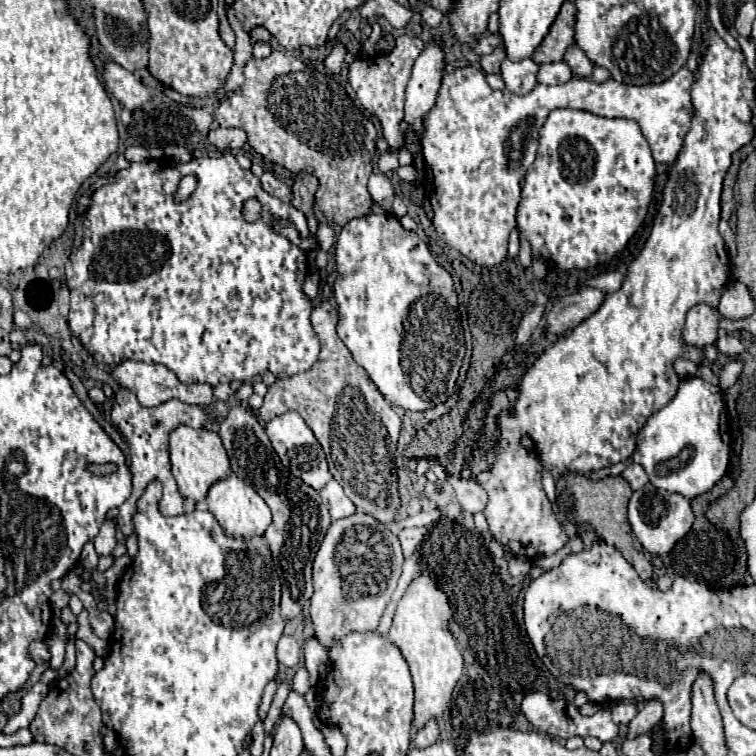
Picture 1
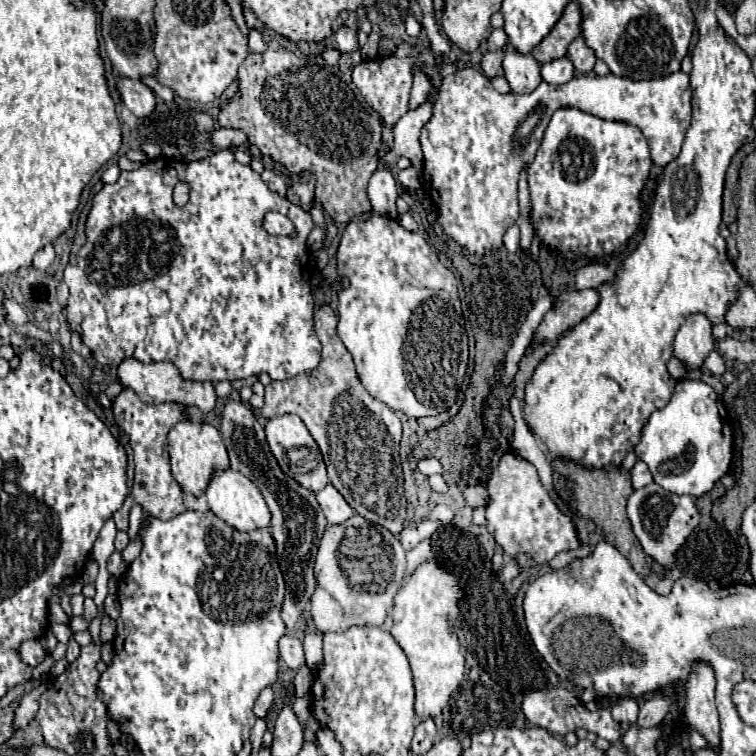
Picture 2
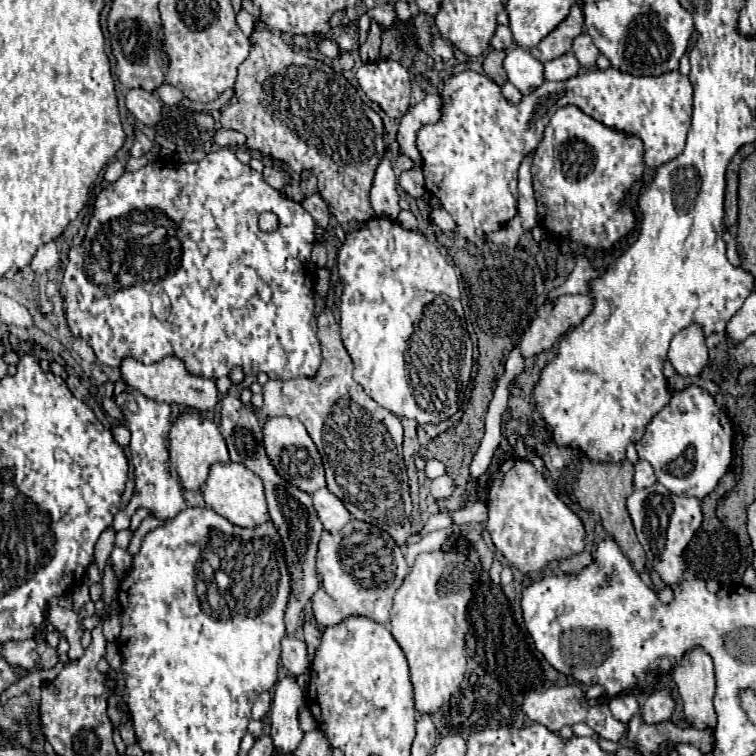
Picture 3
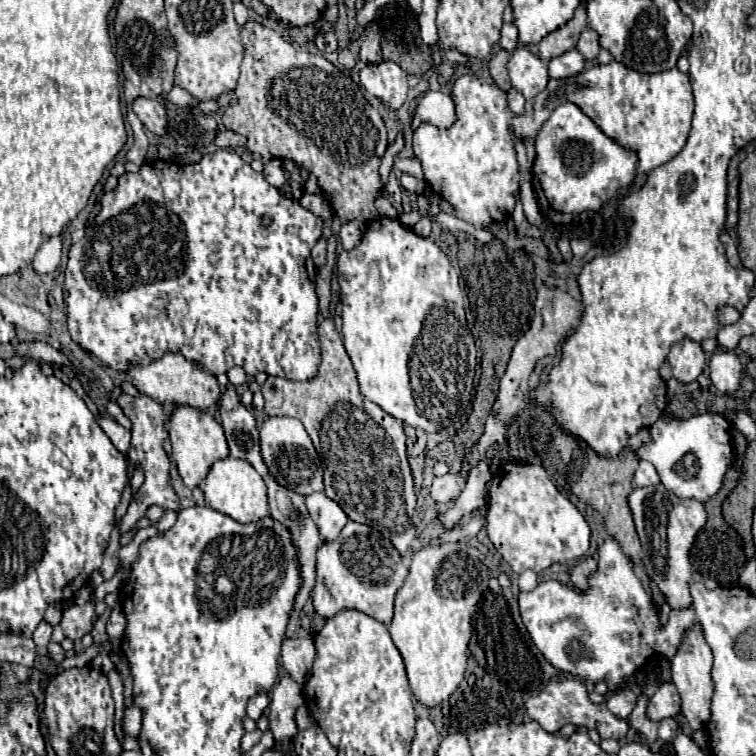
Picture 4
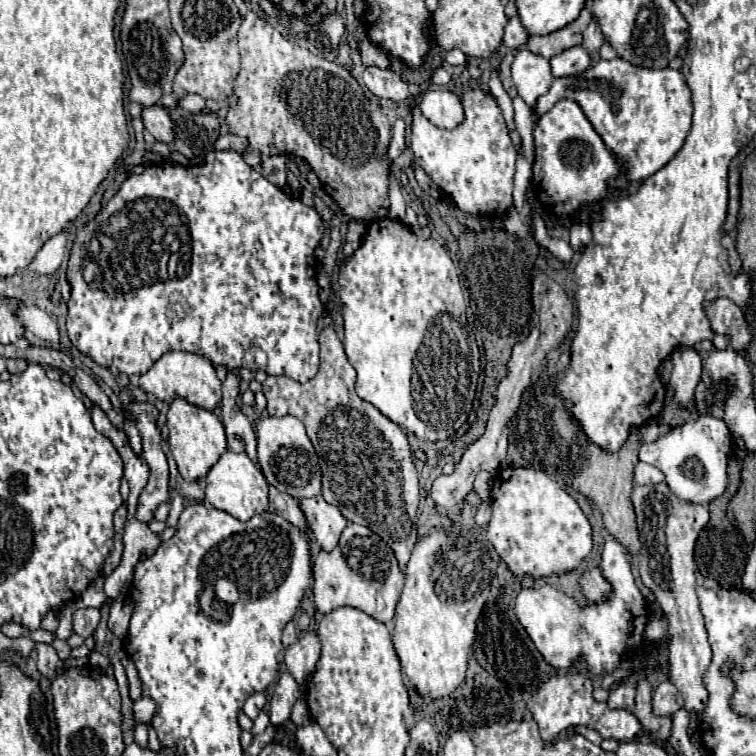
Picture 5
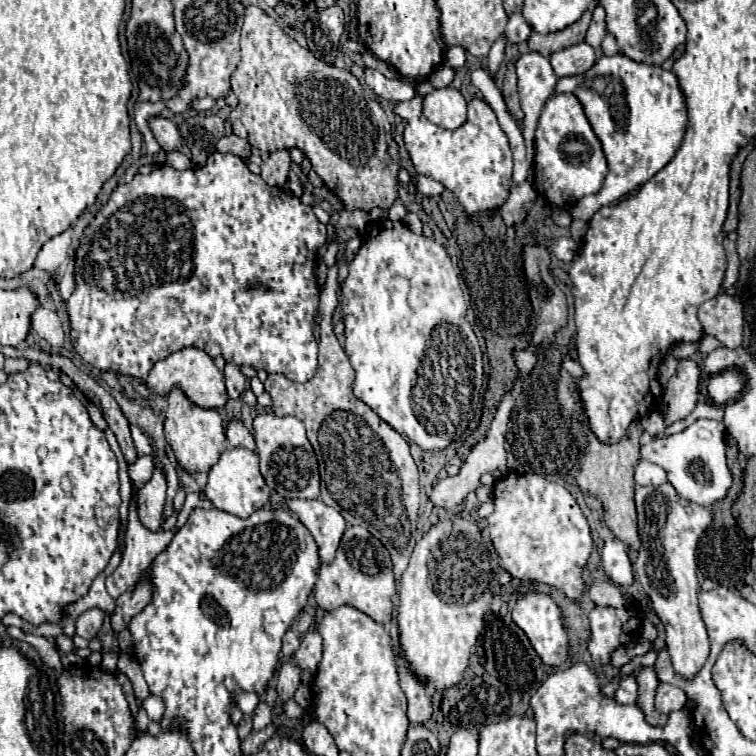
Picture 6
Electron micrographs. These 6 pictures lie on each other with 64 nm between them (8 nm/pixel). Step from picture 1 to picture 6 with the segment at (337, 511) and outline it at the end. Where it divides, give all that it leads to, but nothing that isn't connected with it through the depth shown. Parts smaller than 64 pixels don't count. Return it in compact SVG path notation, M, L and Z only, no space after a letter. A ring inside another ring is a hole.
M286 500L286 506L314 536L320 550L320 560L324 564L332 564L340 538L346 530L346 520L340 512L326 506L322 500Z

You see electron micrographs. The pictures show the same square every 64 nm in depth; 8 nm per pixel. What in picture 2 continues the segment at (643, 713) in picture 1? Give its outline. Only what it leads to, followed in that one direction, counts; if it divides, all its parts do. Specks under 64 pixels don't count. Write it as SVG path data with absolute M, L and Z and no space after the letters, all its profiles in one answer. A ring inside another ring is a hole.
M656 694L656 696L648 698L648 700L644 700L644 704L640 706L640 714L638 714L636 724L640 724L642 728L658 726L666 718L668 710L670 710L670 702L664 696Z

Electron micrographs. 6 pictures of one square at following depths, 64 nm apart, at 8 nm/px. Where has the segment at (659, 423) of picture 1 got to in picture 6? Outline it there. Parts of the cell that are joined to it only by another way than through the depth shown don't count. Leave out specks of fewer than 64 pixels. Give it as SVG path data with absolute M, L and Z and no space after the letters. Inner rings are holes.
M696 420L680 434L672 434L666 440L652 440L644 444L640 448L640 454L642 458L660 464L666 470L668 482L676 488L680 496L708 508L714 502L722 500L732 486L732 472L726 466L724 448L724 424L718 420Z

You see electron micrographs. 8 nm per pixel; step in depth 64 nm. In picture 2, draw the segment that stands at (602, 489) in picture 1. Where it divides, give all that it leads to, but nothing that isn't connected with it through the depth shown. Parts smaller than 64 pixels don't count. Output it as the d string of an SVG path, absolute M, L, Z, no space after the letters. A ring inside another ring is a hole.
M554 458L552 466L554 466L554 490L558 492L558 496L564 498L564 494L574 494L574 500L578 504L576 512L600 524L606 540L614 544L628 558L628 562L640 576L646 576L650 572L650 566L646 564L646 554L640 548L640 542L636 540L632 532L632 524L626 516L626 500L634 492L632 482L630 482L630 472L622 468L612 468L612 470L586 468L566 458Z

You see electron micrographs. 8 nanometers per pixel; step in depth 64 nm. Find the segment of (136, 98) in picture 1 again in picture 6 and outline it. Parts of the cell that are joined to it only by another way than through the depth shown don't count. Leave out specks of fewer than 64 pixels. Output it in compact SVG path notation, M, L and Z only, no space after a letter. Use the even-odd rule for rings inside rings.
M160 116L152 118L150 128L152 128L152 134L154 134L154 138L158 140L158 144L162 146L164 152L180 152L182 150L180 132L170 120L160 118Z

